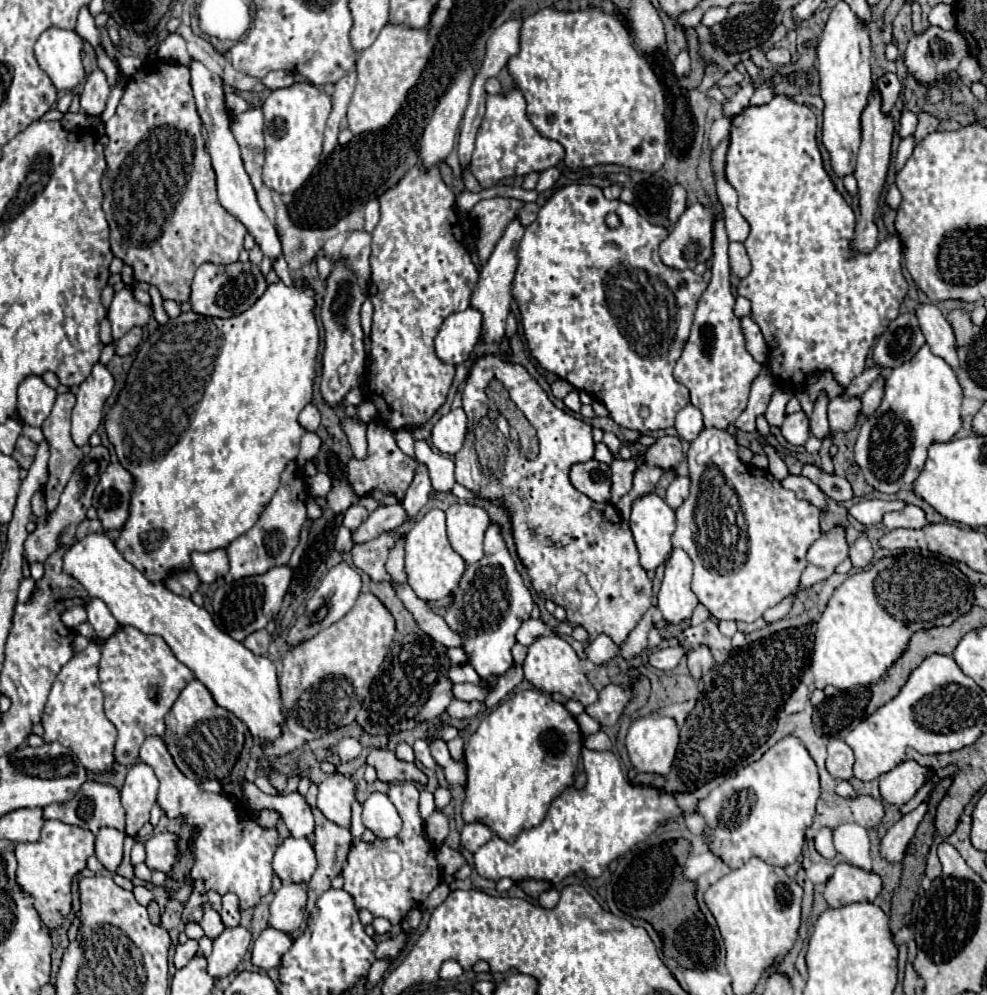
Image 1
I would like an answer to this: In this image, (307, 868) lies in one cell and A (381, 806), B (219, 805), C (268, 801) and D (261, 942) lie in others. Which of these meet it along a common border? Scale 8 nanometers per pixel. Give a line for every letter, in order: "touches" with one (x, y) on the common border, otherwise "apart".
A: apart
B: touches (273, 858)
C: touches (302, 836)
D: apart

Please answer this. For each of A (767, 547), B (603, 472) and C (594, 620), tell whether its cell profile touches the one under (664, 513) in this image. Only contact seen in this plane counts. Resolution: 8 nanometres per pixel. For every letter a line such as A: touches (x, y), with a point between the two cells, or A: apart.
A: touches (674, 529)
B: apart
C: touches (635, 547)

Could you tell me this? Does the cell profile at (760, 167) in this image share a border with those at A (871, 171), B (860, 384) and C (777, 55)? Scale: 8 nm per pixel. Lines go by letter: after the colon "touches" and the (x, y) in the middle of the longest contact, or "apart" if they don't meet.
A: touches (856, 247)
B: touches (854, 377)
C: apart

